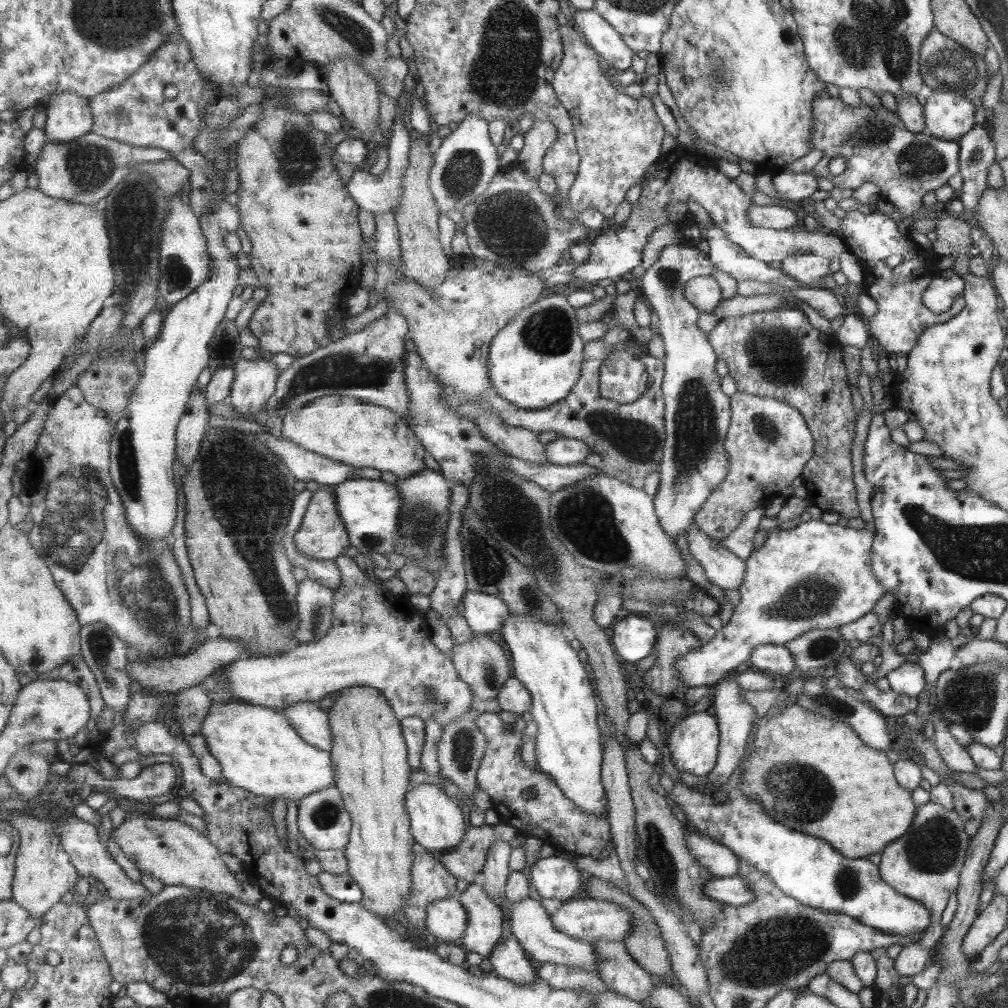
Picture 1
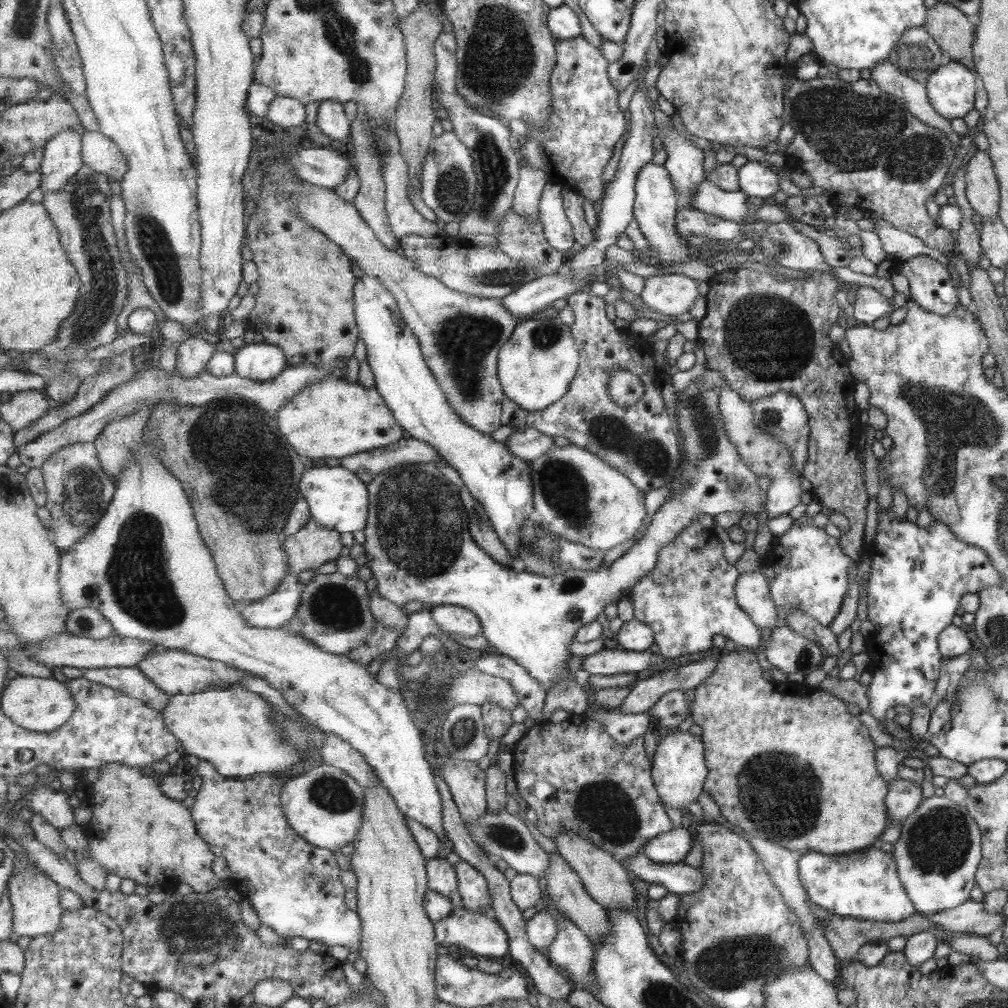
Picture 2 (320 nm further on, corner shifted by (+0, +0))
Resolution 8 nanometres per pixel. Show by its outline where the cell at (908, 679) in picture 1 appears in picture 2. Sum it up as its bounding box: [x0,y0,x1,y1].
[865,507,1005,741]

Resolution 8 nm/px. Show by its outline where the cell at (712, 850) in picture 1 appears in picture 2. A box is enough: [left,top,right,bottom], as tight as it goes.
[642,825,692,864]

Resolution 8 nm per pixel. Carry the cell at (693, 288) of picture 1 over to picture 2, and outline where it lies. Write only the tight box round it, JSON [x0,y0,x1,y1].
[642,273,697,316]

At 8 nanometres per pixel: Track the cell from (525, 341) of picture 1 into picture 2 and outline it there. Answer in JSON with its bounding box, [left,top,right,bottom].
[497,318,580,411]

